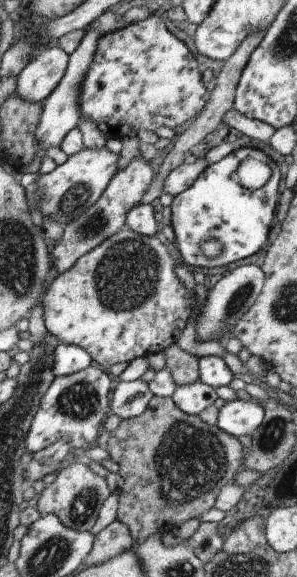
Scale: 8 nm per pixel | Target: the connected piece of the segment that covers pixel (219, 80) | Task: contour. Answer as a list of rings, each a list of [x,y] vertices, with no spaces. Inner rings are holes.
[[[263,31],[259,33],[251,33],[247,38],[244,38],[239,46],[235,49],[235,52],[228,56],[224,60],[224,66],[219,72],[219,74],[215,77],[215,88],[210,92],[209,100],[205,103],[205,106],[202,108],[202,111],[199,115],[193,118],[193,122],[189,124],[189,128],[183,130],[183,132],[176,134],[175,143],[172,149],[166,154],[165,158],[163,158],[159,168],[155,168],[155,176],[153,176],[153,181],[150,182],[148,189],[144,192],[142,196],[142,200],[138,203],[150,203],[154,198],[159,197],[162,194],[162,180],[164,176],[168,176],[169,172],[173,170],[176,166],[179,166],[183,163],[183,158],[190,153],[195,144],[199,144],[202,142],[209,134],[209,132],[213,132],[215,127],[222,120],[222,116],[231,108],[233,108],[233,99],[234,99],[234,90],[236,84],[238,83],[240,72],[243,70],[247,59],[253,49],[259,44],[259,41],[262,39]]]

